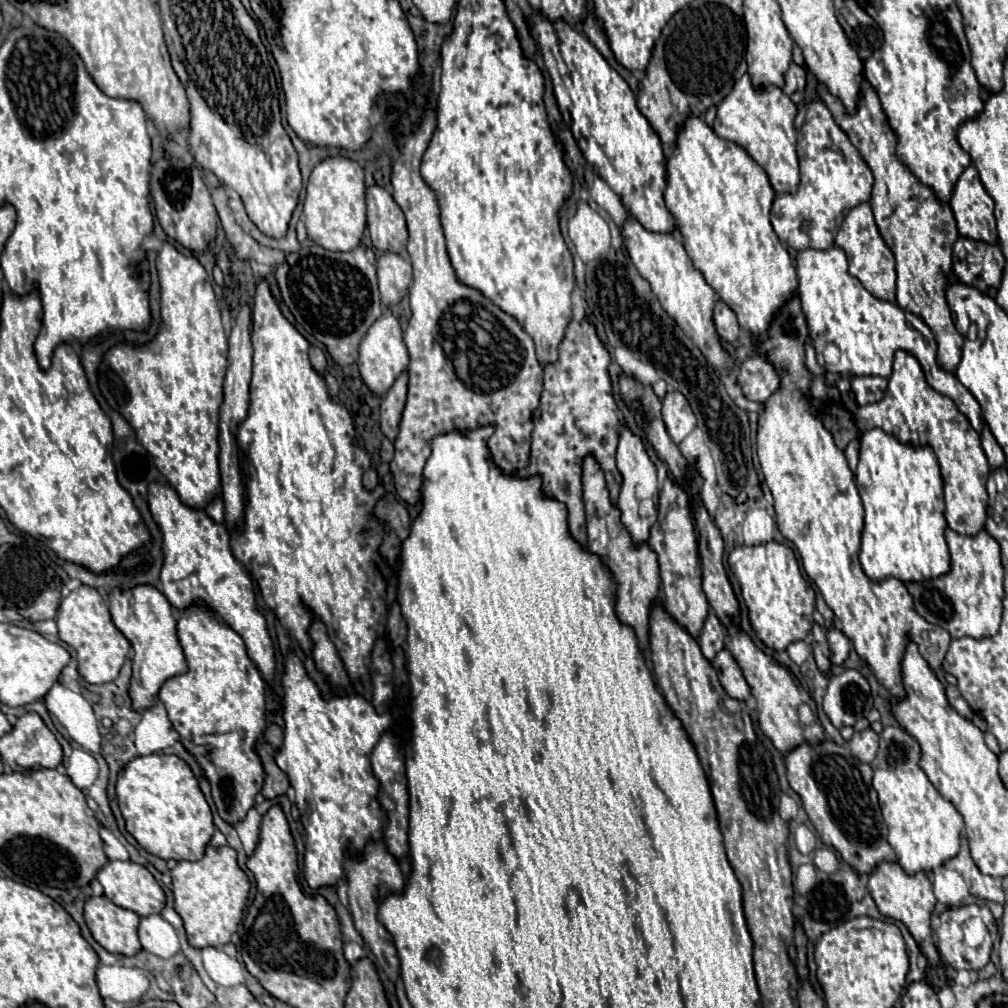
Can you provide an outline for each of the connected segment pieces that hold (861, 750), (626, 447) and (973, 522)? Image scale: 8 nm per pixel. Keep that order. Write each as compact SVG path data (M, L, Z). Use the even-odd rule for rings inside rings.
M870 728L864 732L856 732L848 744L850 744L852 754L866 764L870 764L874 756L878 754L878 734Z
M624 430L620 434L620 444L618 444L618 450L616 450L616 464L618 464L618 470L622 474L622 488L620 488L620 498L618 498L618 510L622 514L622 524L628 530L632 542L642 544L642 542L648 540L650 526L656 522L656 516L642 518L638 514L638 506L640 506L642 500L656 498L656 494L658 494L656 468L654 468L652 460L648 458L648 454L646 454L646 450L642 446L642 440L638 436L634 436L630 430Z
M898 350L894 354L894 370L888 378L888 388L884 398L876 404L862 406L856 412L858 436L870 428L882 428L896 436L900 442L924 442L928 444L938 462L940 474L944 480L944 516L948 528L958 534L976 534L984 528L986 508L988 508L988 494L986 494L986 480L990 474L990 466L986 454L982 452L980 436L968 424L968 420L958 412L954 400L942 396L934 388L928 386L920 362L904 352Z

